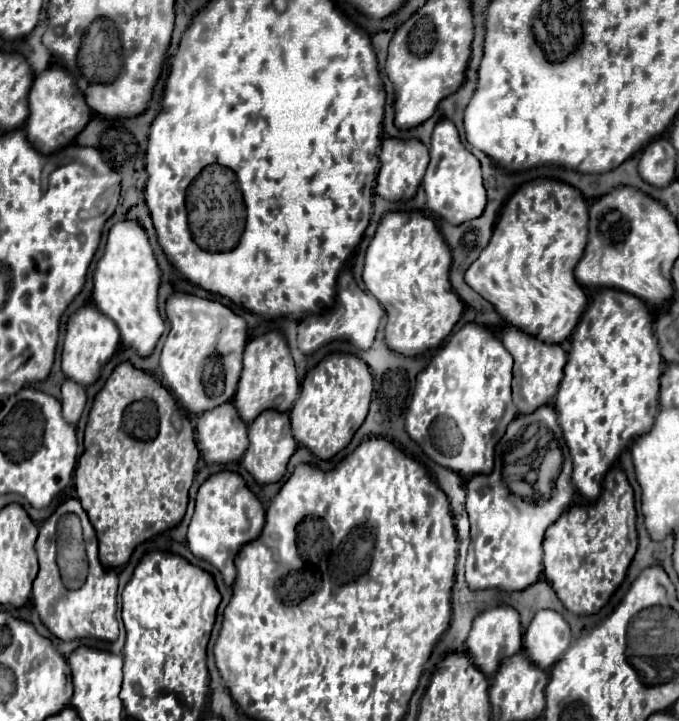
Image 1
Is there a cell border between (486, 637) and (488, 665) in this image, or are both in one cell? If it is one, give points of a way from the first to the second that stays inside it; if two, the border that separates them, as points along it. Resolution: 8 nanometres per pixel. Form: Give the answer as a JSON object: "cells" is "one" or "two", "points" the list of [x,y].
{"cells":"one","points":[[493,651]]}

